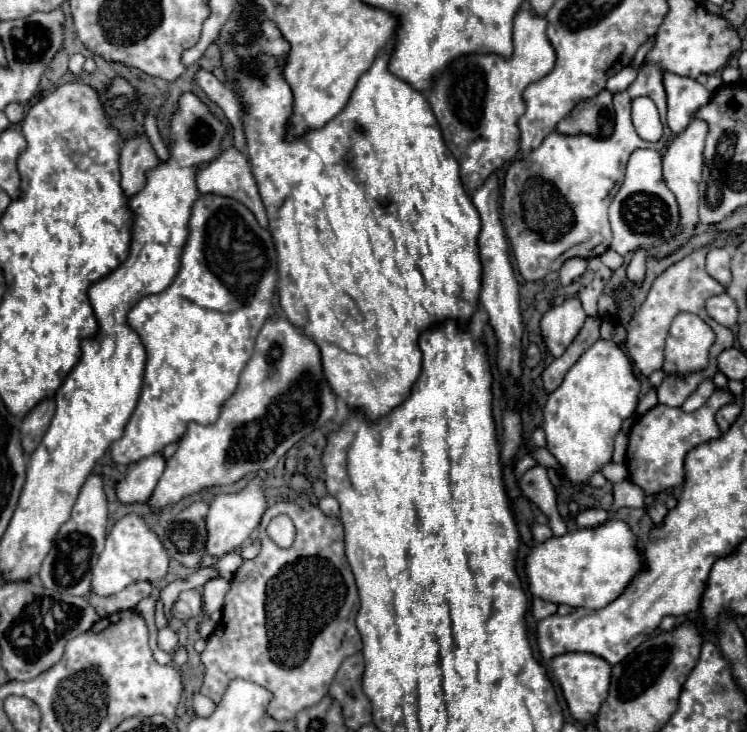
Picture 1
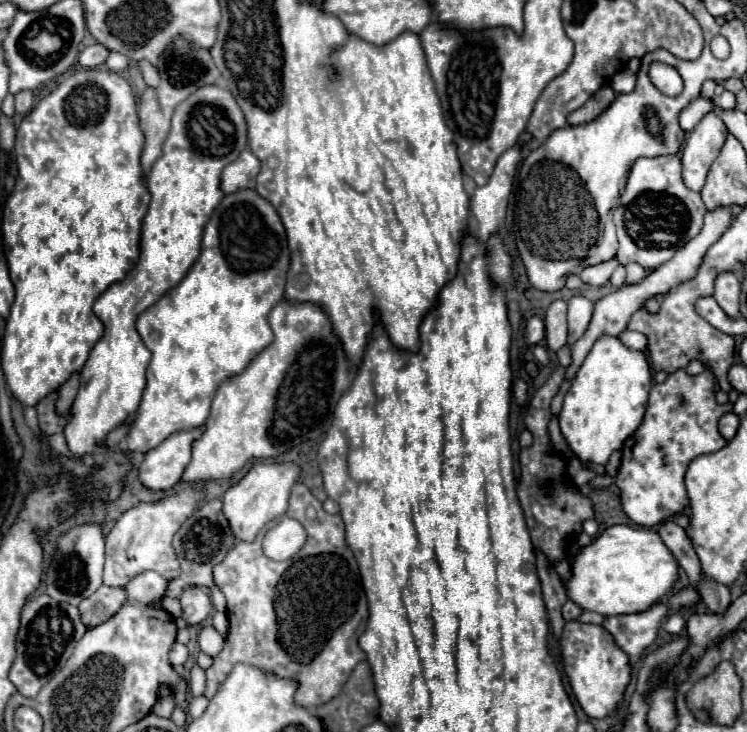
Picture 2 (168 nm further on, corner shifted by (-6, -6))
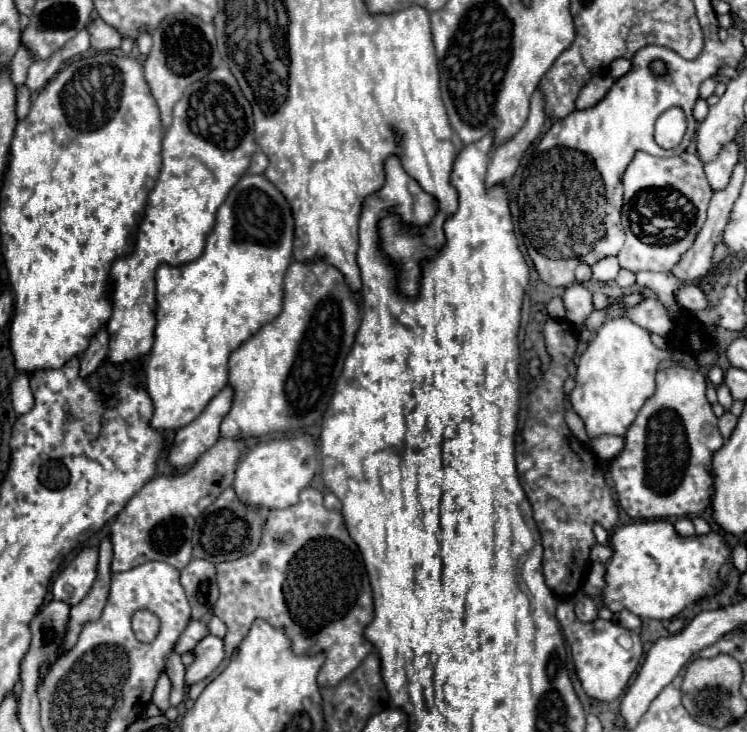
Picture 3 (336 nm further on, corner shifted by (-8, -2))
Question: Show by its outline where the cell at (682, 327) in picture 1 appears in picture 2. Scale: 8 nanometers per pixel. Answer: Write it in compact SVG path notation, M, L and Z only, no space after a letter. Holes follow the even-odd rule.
M677 370L677 372L669 374L669 378L665 382L653 384L653 388L649 392L649 408L647 408L645 420L637 428L637 432L631 436L631 440L623 446L621 466L615 476L615 484L621 490L619 498L621 498L623 512L635 524L651 528L651 526L657 526L657 524L669 520L675 514L681 514L689 506L689 498L687 498L687 490L685 490L685 482L683 482L689 462L701 454L717 452L727 444L725 438L717 430L717 422L725 412L731 410L731 404L719 406L715 402L713 386L715 386L715 376L709 370L705 370L697 376L689 376L685 370Z

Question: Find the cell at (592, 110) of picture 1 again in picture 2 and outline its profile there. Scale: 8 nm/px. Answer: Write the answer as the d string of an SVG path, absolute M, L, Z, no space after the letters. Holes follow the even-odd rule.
M603 86L581 108L577 108L575 112L571 112L569 118L567 118L567 122L573 124L573 126L577 126L577 124L585 124L589 120L595 120L613 100L615 100L613 88L611 86Z

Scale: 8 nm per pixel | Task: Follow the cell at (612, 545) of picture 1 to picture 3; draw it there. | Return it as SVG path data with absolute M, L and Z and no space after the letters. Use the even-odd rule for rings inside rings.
M649 520L649 522L633 522L625 526L617 526L611 532L611 550L613 556L605 564L605 588L601 592L601 600L605 608L611 612L629 610L639 618L657 618L657 620L671 620L681 614L685 606L691 602L705 598L721 588L719 582L719 566L727 562L729 548L721 534L709 532L707 536L693 536L681 538L675 534L675 528L669 520Z

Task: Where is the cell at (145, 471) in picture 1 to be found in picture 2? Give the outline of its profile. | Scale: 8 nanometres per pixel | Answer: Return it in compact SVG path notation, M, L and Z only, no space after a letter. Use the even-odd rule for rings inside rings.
M205 426L175 432L163 444L149 450L139 468L141 482L151 490L173 488L191 460L191 446L203 434Z

